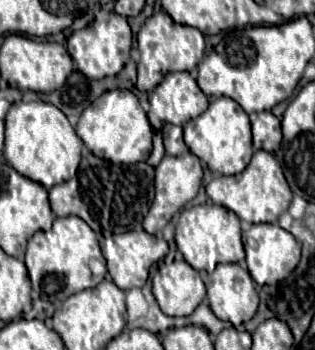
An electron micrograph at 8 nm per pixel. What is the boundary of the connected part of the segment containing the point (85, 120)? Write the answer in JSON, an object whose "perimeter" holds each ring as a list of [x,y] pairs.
{"perimeter":[[[110,90],[96,98],[80,116],[76,134],[84,140],[88,150],[114,164],[136,164],[148,160],[152,152],[152,126],[142,110],[138,98],[130,90]]]}

